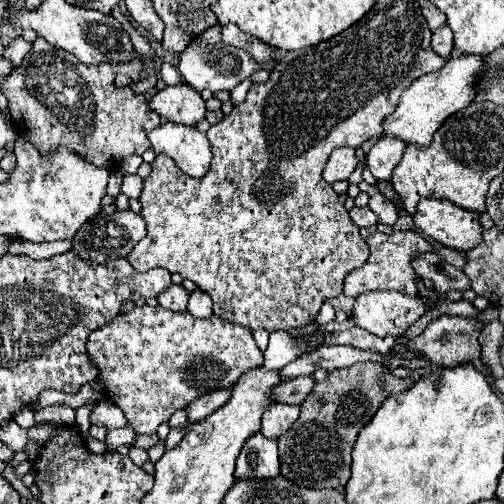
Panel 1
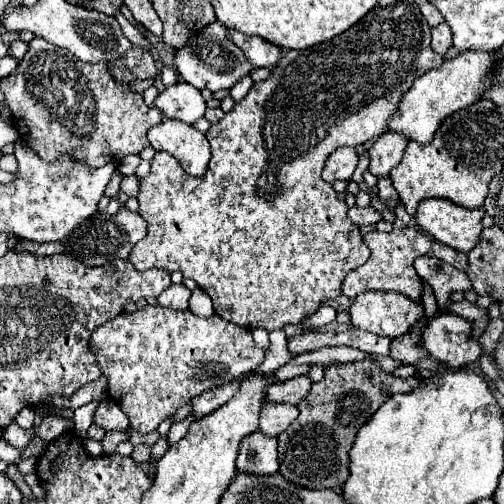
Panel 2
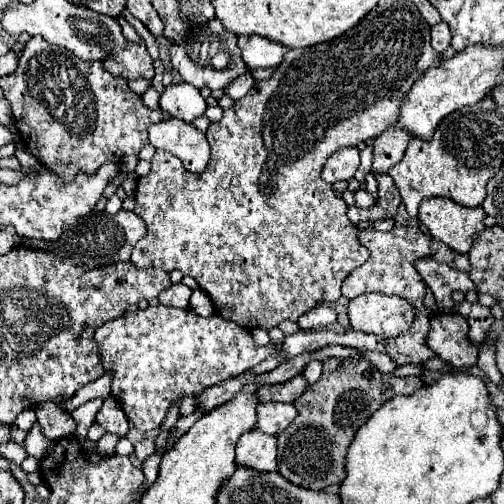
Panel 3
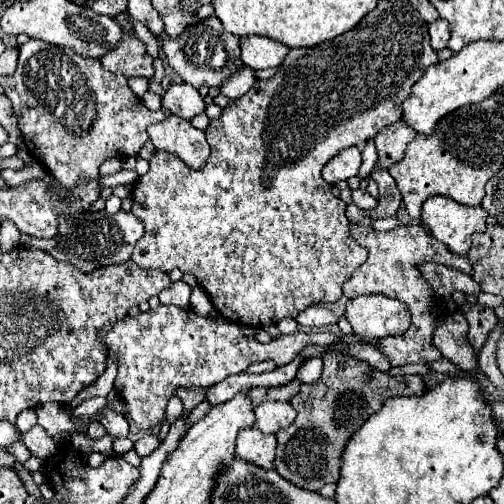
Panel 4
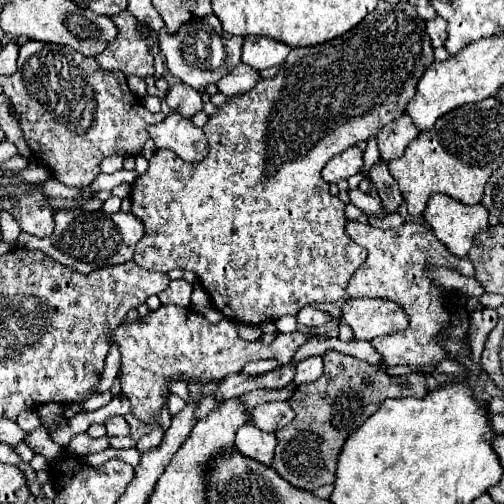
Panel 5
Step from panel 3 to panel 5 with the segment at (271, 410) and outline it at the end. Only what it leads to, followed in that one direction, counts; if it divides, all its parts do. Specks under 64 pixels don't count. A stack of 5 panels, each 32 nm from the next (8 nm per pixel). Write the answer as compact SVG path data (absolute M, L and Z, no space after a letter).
M266 402L252 410L252 424L264 432L276 432L294 418L292 408L286 402Z

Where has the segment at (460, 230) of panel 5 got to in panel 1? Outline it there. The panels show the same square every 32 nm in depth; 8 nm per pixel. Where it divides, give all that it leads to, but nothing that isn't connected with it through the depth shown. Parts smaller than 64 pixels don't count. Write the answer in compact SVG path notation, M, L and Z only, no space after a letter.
M420 200L414 214L414 224L426 236L460 252L472 250L482 240L480 212L462 210L460 206L446 200Z

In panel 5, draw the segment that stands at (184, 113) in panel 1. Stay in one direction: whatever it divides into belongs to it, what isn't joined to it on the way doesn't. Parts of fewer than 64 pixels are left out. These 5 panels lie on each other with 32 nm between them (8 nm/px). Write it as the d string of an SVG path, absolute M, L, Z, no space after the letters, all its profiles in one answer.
M174 84L168 94L166 94L166 100L168 100L168 106L182 114L182 116L188 116L192 118L198 110L202 110L202 98L200 98L200 92L190 88L188 84Z

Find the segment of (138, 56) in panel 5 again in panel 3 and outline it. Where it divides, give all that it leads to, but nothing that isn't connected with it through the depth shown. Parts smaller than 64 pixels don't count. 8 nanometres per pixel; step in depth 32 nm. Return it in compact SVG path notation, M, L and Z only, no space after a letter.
M126 40L126 46L116 56L104 60L102 64L114 76L122 76L126 80L134 80L134 78L150 80L154 76L152 58L146 52L146 46L138 42L130 42L130 40Z

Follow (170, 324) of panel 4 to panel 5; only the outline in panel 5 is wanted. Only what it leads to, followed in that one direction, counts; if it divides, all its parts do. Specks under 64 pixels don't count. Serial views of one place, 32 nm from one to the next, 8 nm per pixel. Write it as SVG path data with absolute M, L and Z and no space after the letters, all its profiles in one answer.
M172 304L160 306L156 312L112 332L112 342L122 350L122 394L132 402L132 414L144 422L152 422L154 414L162 408L164 388L170 386L170 380L188 382L190 378L200 378L210 382L240 372L246 362L260 358L278 358L280 364L288 364L306 338L308 334L290 332L278 334L272 344L244 342L232 320L224 318L218 324L210 324L190 308L176 308Z

